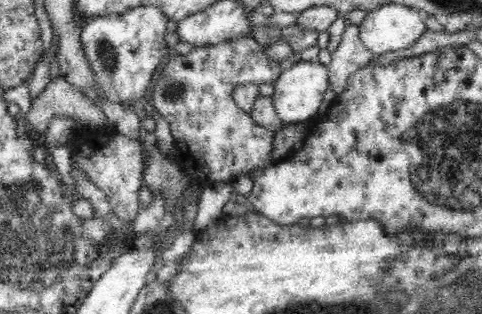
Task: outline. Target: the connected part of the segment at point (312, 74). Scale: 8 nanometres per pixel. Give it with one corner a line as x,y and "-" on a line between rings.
305,61
295,63
289,69
285,69
274,84
275,88
271,98
274,100
278,116
284,125
295,123
309,123
316,116
324,93
329,87
329,68
319,61

